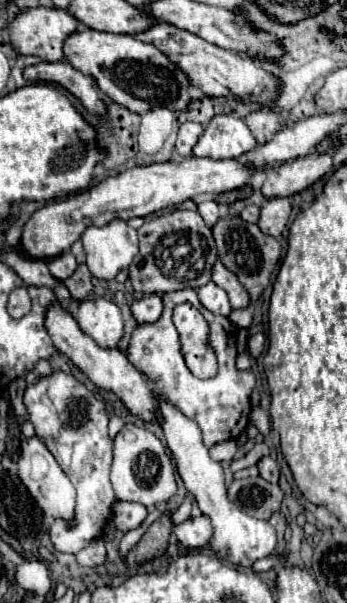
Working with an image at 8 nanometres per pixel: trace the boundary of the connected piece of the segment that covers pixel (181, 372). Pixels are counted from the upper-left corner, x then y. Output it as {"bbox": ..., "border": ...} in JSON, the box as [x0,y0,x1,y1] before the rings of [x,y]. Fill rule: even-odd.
{"bbox":[127,288,255,448],"border":[[[193,288],[167,292],[163,296],[163,304],[163,316],[159,322],[141,324],[139,328],[135,328],[135,332],[131,336],[127,358],[133,362],[133,366],[137,370],[141,370],[145,376],[149,376],[155,382],[157,390],[161,390],[161,394],[165,394],[165,398],[169,398],[169,402],[173,402],[183,414],[197,420],[197,424],[203,430],[207,448],[211,448],[217,442],[237,438],[249,424],[249,412],[251,412],[249,394],[255,388],[253,372],[237,372],[237,368],[235,368],[237,328],[229,322],[229,318],[217,316],[217,314],[205,310],[201,306],[201,302],[197,300],[197,291]],[[185,302],[191,303],[205,316],[209,330],[211,330],[209,338],[211,338],[211,346],[217,354],[217,360],[219,360],[219,372],[209,380],[191,376],[189,368],[185,366],[185,360],[181,358],[179,336],[177,336],[177,330],[173,324],[172,312],[176,305]],[[231,334],[233,334],[233,342],[231,342]]]}

